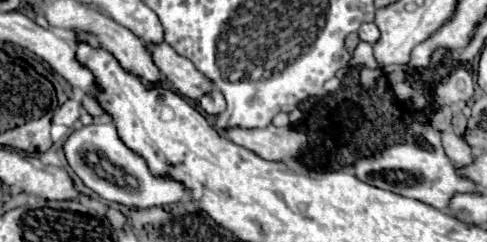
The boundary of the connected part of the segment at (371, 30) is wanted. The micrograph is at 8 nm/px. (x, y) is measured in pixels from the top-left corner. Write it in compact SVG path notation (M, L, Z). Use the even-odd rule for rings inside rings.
M364 23L364 25L360 25L358 35L360 35L360 39L362 39L362 41L376 43L376 41L378 41L378 37L380 37L380 31L378 31L376 23Z

